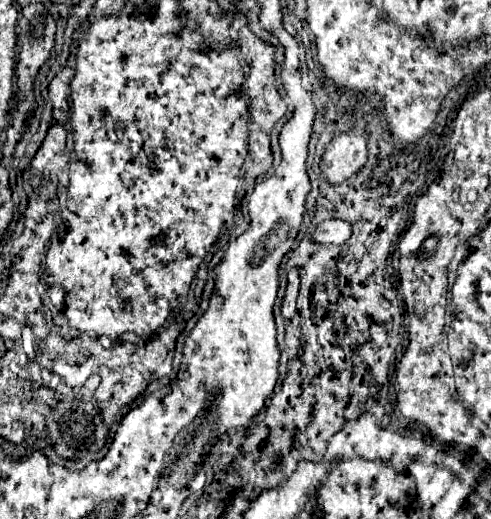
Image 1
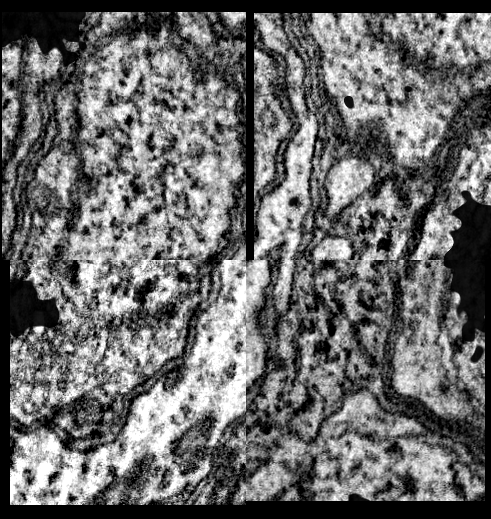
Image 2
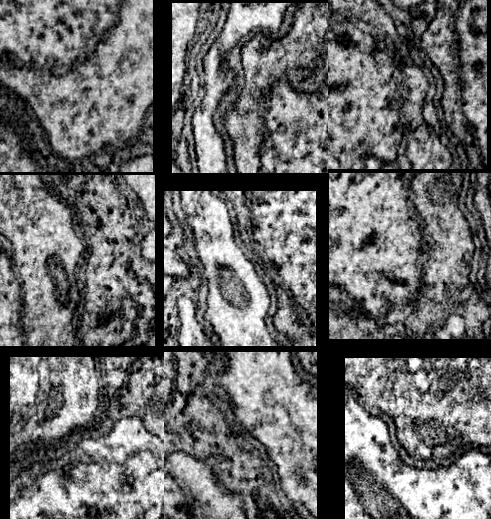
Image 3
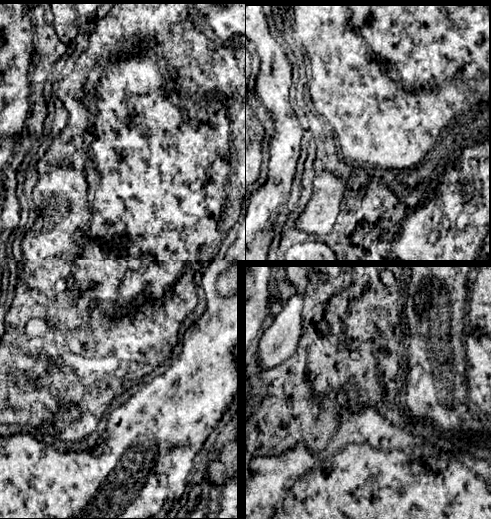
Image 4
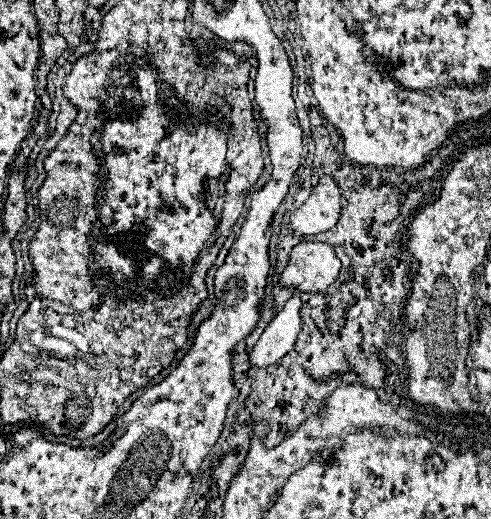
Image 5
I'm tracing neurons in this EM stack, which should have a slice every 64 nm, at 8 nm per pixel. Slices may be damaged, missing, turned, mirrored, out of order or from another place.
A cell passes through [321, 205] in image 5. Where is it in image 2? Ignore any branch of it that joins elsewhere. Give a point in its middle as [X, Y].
[350, 176]

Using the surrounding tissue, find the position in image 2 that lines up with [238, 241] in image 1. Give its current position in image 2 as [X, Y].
[239, 252]

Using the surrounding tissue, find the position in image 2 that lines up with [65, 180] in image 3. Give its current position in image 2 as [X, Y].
[424, 191]

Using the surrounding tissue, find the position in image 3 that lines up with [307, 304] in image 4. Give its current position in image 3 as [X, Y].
[171, 315]

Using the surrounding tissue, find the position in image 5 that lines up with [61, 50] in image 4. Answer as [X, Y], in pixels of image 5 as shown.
[62, 46]

